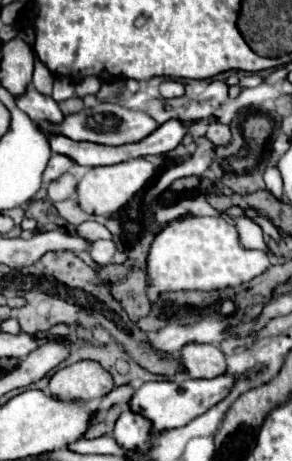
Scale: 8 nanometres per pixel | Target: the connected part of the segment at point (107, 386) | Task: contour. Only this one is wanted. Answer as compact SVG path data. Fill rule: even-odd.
M82 360L58 370L48 384L48 392L66 402L88 402L102 398L112 388L112 376L98 362L90 360Z

